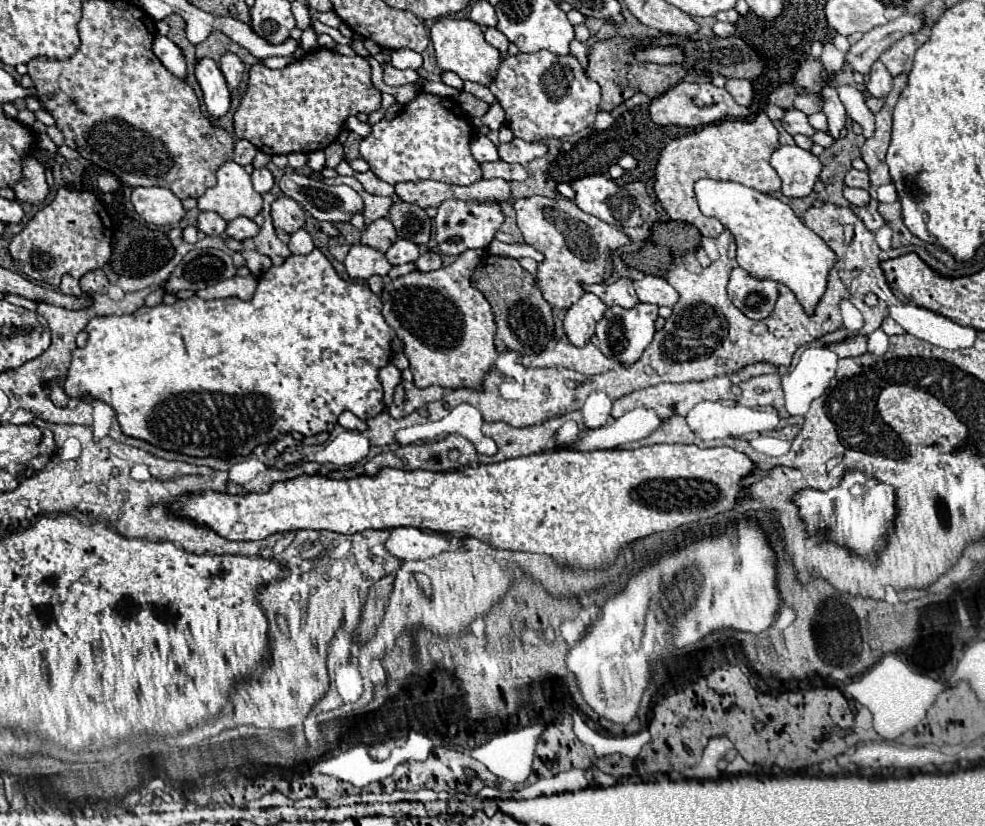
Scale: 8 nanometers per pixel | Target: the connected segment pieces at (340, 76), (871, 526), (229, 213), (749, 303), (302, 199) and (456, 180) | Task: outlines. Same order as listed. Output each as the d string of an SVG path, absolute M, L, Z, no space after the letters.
M318 48L314 52L308 52L302 60L296 60L294 64L282 68L282 70L270 70L262 64L256 64L250 68L250 80L248 80L248 92L244 94L240 108L234 114L234 130L238 138L244 138L258 146L264 154L290 154L290 152L314 152L324 150L330 146L348 116L356 116L360 112L370 114L380 108L382 92L372 84L370 80L370 64L364 56L342 56L334 50Z
M846 470L840 484L830 490L804 488L792 496L792 504L798 508L800 520L806 524L810 536L826 532L826 538L838 546L844 546L854 556L874 562L876 554L886 548L886 540L894 530L896 520L896 490L892 484L868 478L862 470Z
M224 162L218 172L218 184L198 198L200 212L216 212L226 222L246 216L254 218L262 210L262 196L254 190L250 174L236 162Z
M740 266L732 270L726 286L732 304L752 320L764 320L772 314L778 298L778 284L770 280L754 280Z
M288 172L280 180L280 190L296 200L316 220L350 222L350 218L364 210L364 200L350 186L328 186L296 172Z
M420 92L404 110L392 120L380 120L372 126L372 132L360 142L360 154L370 164L370 170L384 182L396 186L398 182L416 182L416 180L438 180L454 186L470 186L470 182L482 180L480 164L474 162L470 154L470 138L474 130L468 118L462 114L454 100Z

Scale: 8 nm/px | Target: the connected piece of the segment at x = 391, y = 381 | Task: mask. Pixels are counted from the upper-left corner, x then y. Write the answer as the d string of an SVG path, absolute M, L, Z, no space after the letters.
M388 362L388 364L380 370L378 376L380 376L380 382L382 382L382 386L384 386L384 406L388 408L390 402L392 402L394 386L402 380L402 378L400 378L400 370L398 370L392 362Z

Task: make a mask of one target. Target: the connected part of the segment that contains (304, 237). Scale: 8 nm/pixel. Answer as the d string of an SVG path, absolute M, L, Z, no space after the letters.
M298 230L290 236L290 242L288 242L288 248L292 254L310 254L314 250L314 244L312 244L312 236L306 232L306 230Z

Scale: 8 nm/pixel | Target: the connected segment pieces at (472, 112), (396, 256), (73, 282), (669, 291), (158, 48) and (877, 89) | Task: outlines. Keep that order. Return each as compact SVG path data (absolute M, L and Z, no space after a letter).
M460 92L458 104L460 104L460 108L462 108L468 116L484 116L484 114L488 112L488 108L490 108L486 102L482 102L482 100L478 100L476 96L466 94L466 92Z
M398 240L398 242L394 242L394 246L390 246L390 250L386 250L386 260L392 266L416 262L418 256L420 256L418 246L414 246L414 242L406 242L406 240Z
M68 274L62 276L60 292L62 292L62 294L72 294L72 296L80 296L80 294L82 294L82 290L80 290L80 286L78 286L78 280L72 278L72 276L68 276Z
M644 276L642 280L636 280L634 290L640 302L648 302L656 306L674 308L674 304L680 298L678 292L664 278L658 278L658 276Z
M156 34L156 36L154 36L154 46L152 46L152 50L154 50L154 54L158 56L158 60L166 66L166 70L168 70L170 74L174 74L174 76L180 78L180 80L186 80L186 62L184 62L184 58L182 58L180 48L178 48L172 40L168 40L166 36Z
M876 60L872 64L872 70L870 70L870 80L866 84L868 92L876 98L886 98L888 92L892 90L892 76L890 72L886 70L886 66L882 66L880 60Z

